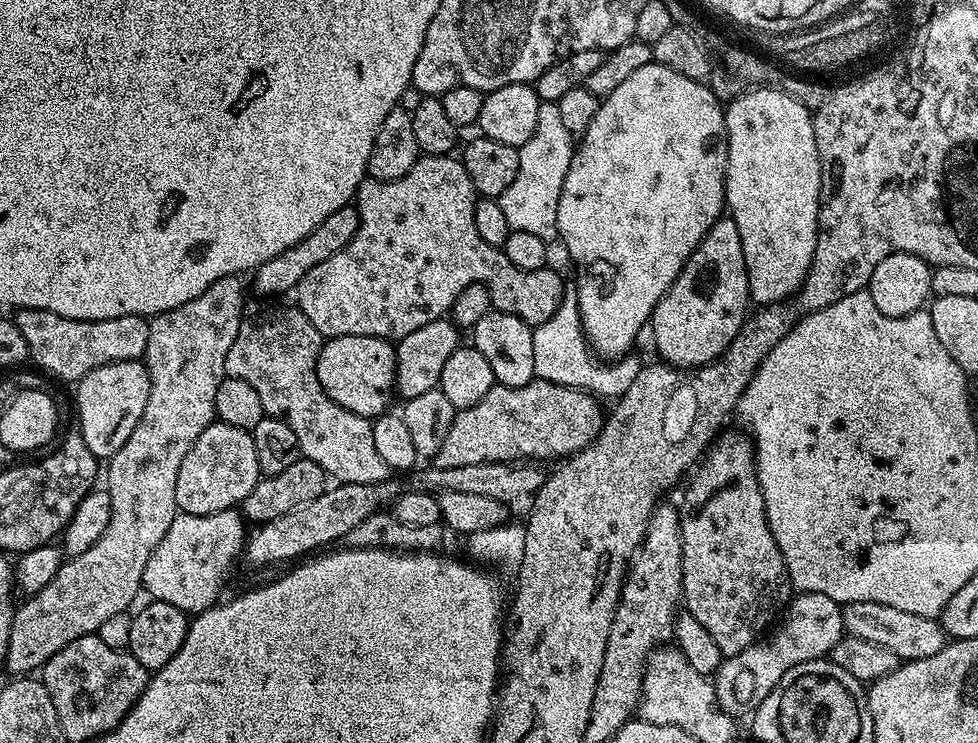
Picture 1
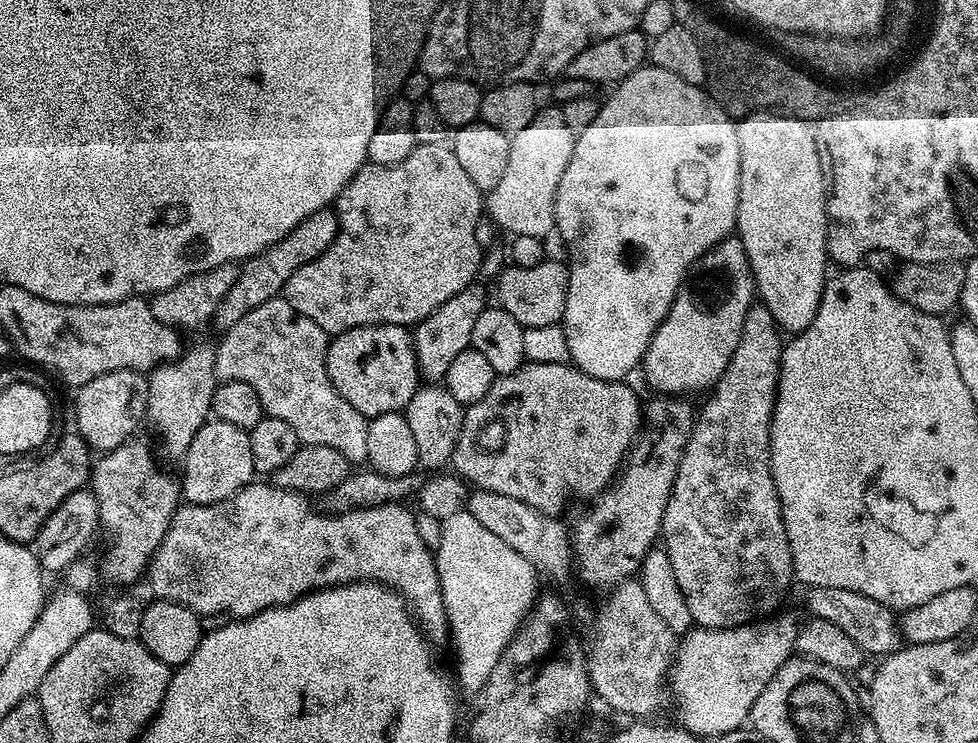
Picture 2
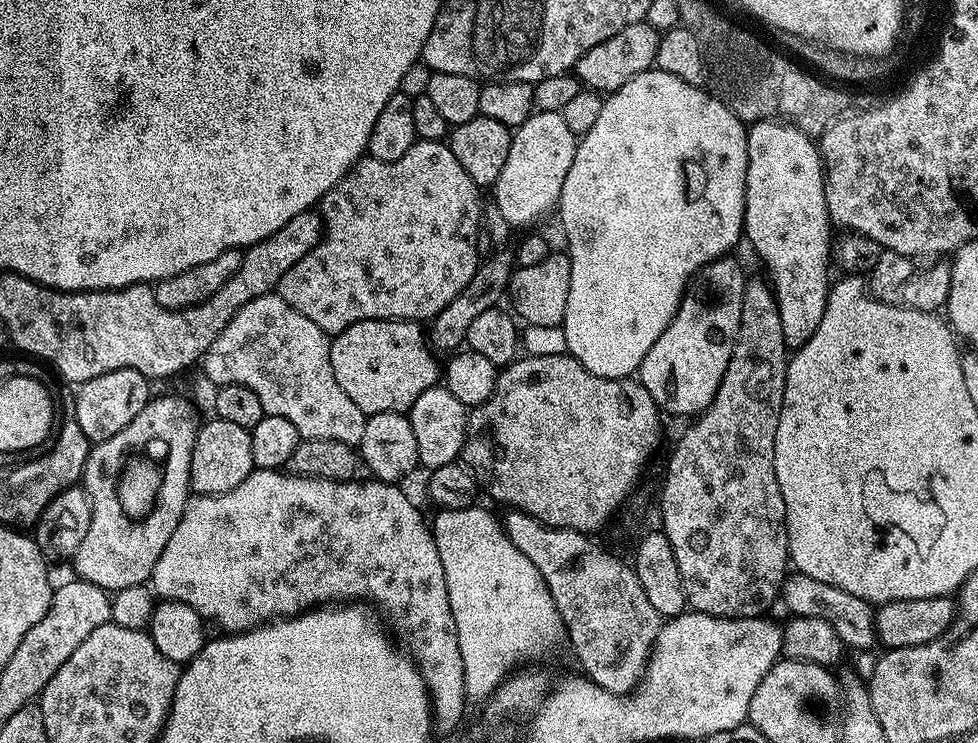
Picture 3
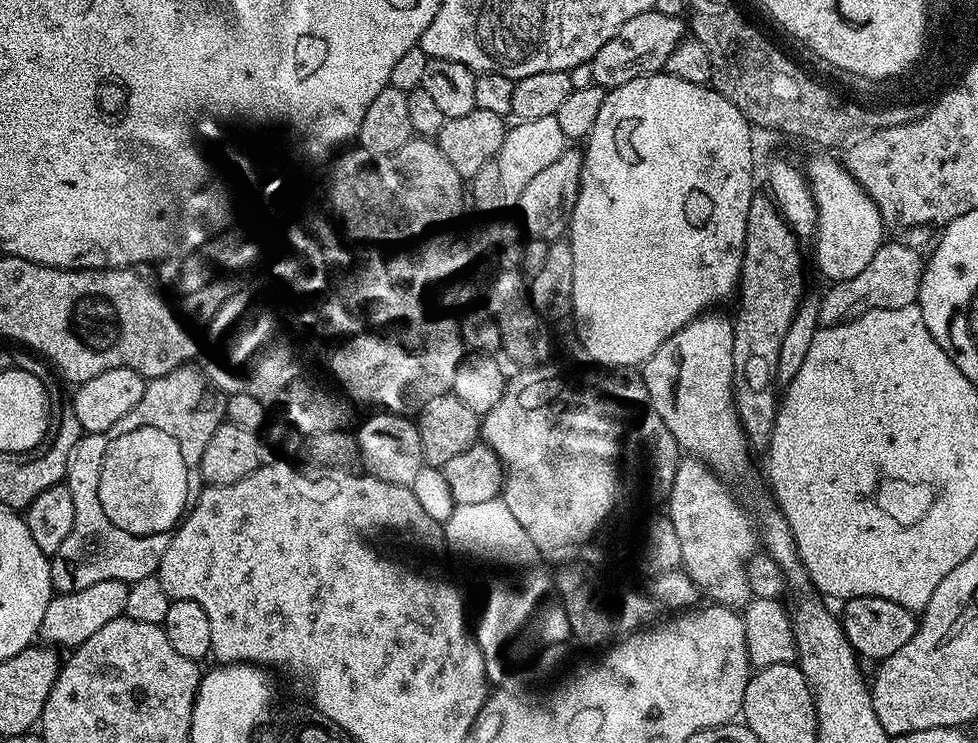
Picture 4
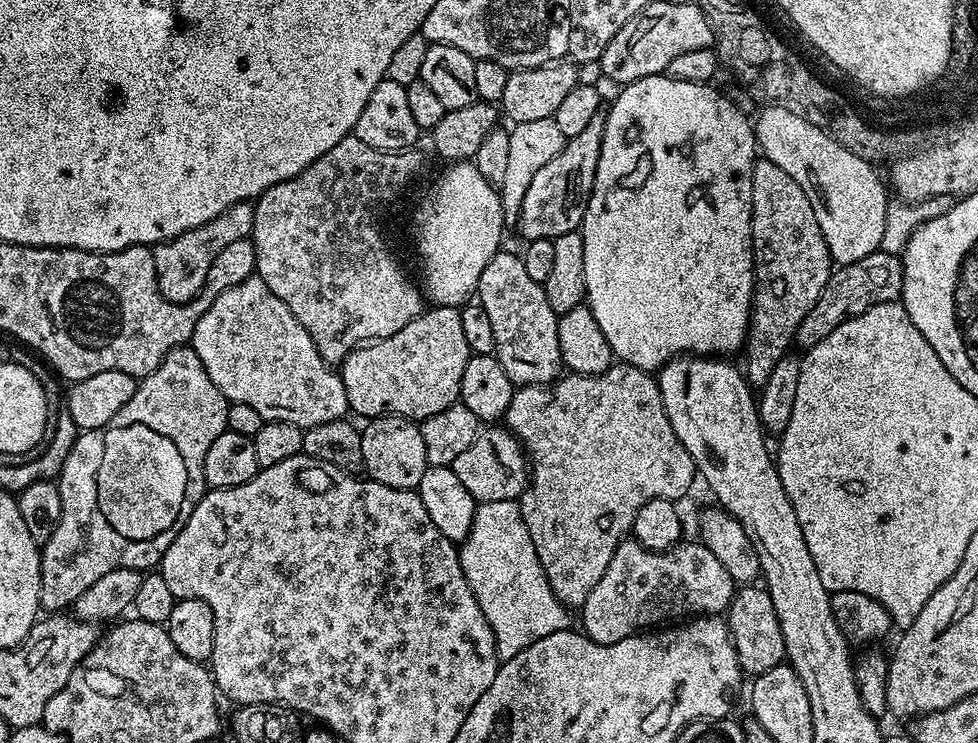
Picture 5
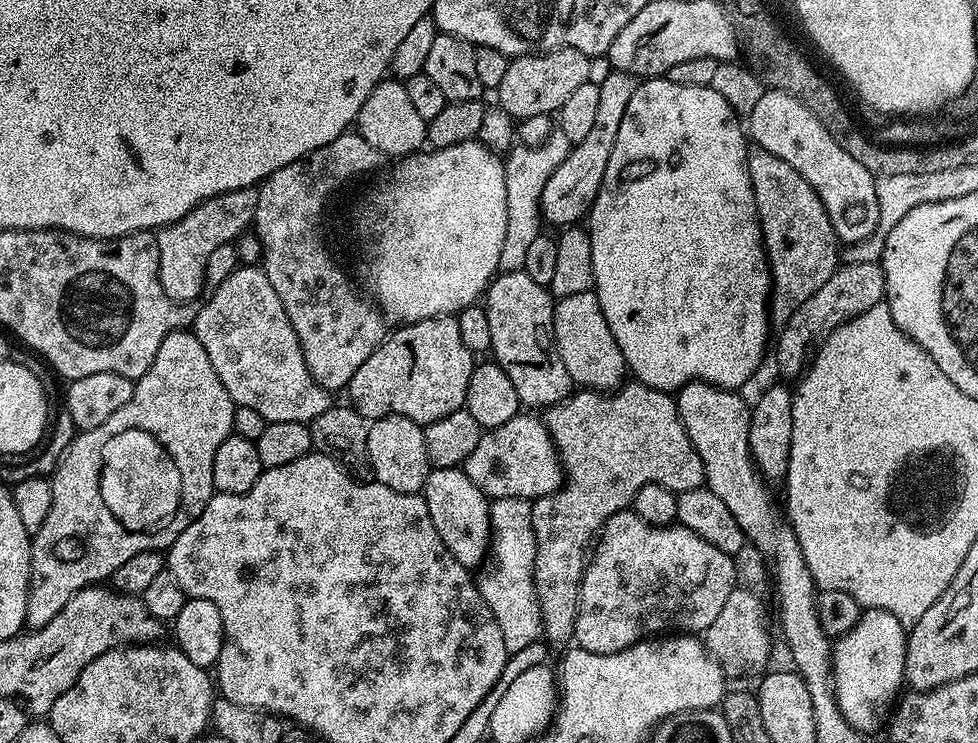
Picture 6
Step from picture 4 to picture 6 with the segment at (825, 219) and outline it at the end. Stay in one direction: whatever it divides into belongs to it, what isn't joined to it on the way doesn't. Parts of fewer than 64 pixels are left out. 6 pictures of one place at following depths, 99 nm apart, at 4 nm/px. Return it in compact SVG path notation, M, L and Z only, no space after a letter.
M765 89L747 116L746 124L749 137L757 147L769 150L770 154L794 166L794 170L814 187L841 243L860 242L875 233L878 222L875 177L835 144L798 100L782 95L779 90Z

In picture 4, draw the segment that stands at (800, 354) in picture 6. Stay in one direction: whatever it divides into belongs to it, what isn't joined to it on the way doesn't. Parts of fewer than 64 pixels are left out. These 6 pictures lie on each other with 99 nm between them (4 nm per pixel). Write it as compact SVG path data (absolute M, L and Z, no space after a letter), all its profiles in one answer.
M884 242L874 258L854 278L831 285L824 297L819 297L820 323L831 326L841 323L853 314L870 308L901 308L916 304L920 294L920 283L924 277L926 260L908 244Z

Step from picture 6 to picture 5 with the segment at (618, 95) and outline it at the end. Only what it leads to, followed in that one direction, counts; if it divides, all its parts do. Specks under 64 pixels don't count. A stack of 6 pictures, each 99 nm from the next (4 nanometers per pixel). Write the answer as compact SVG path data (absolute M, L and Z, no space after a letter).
M600 111L594 114L594 119L590 121L582 130L582 134L574 134L564 141L564 148L534 178L530 181L530 186L526 190L526 198L522 198L522 210L520 211L520 223L518 231L524 235L525 241L530 240L557 240L562 234L570 234L577 231L584 222L586 206L590 202L590 194L594 190L594 178L598 174L598 154L602 154L602 134L606 130L607 111Z

